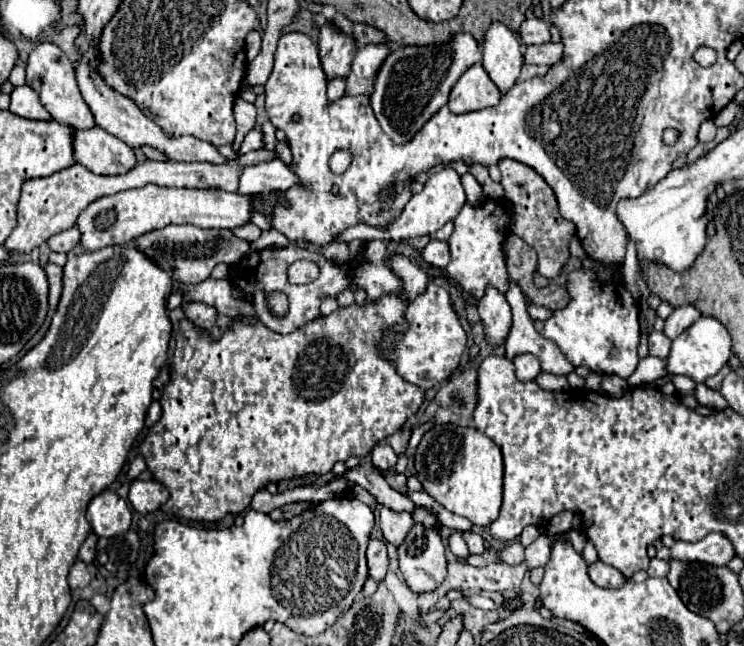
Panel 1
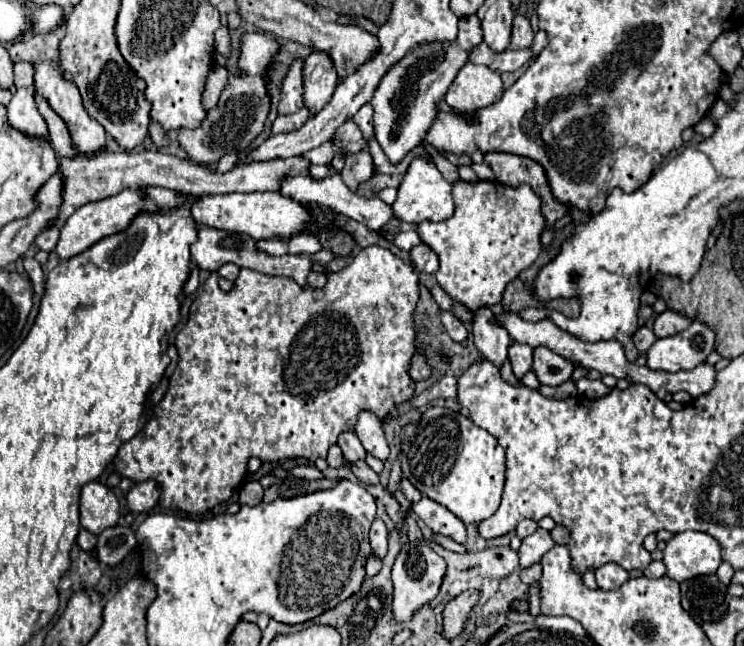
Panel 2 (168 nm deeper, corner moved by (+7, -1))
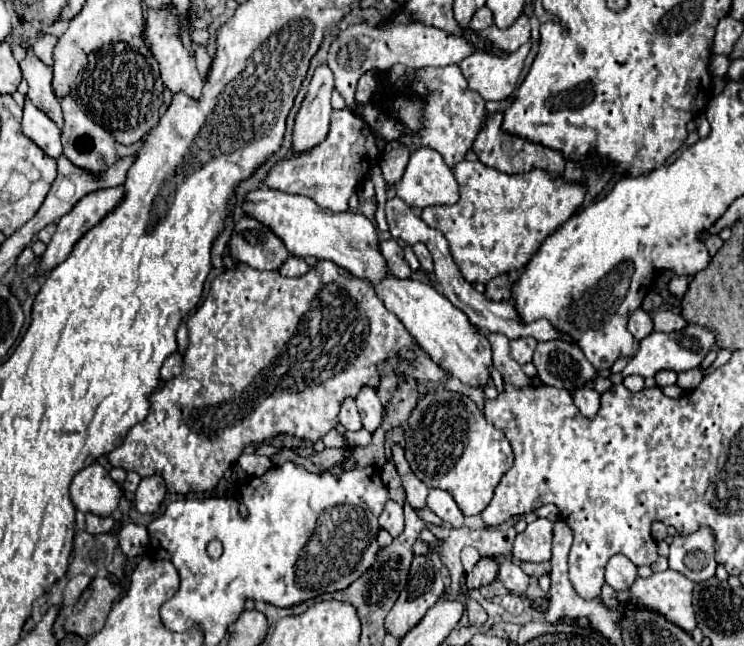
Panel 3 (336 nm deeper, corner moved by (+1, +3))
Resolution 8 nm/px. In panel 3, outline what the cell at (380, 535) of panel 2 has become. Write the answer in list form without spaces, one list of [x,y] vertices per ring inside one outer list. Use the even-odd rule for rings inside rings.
[[[388,499],[382,515],[380,515],[380,527],[384,527],[392,537],[398,537],[404,529],[404,511],[402,505]]]

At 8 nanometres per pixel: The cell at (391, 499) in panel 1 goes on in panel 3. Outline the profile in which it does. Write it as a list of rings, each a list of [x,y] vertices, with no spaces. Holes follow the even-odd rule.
[[[346,397],[346,401],[342,401],[338,419],[340,419],[340,423],[342,423],[348,431],[358,431],[358,429],[362,427],[362,423],[360,423],[360,413],[358,413],[356,403],[354,403],[352,397]]]

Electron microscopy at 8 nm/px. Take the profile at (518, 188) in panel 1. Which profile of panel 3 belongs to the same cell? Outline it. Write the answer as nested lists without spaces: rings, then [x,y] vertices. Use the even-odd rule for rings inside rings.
[[[496,111],[496,113],[490,113],[486,115],[486,121],[474,141],[474,147],[472,151],[478,155],[478,159],[484,163],[484,165],[490,165],[498,171],[504,171],[504,173],[526,173],[526,171],[532,171],[532,169],[546,169],[552,177],[558,177],[564,173],[564,155],[556,149],[550,149],[550,147],[544,147],[544,145],[538,145],[538,143],[532,143],[528,139],[522,139],[522,137],[516,137],[512,133],[506,133],[502,129],[502,119],[504,119],[504,113],[502,111]]]

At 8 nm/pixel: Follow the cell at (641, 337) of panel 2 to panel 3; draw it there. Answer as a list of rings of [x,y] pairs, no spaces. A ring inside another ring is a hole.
[[[638,307],[628,319],[628,331],[634,335],[634,339],[644,339],[652,333],[652,317],[642,307]]]

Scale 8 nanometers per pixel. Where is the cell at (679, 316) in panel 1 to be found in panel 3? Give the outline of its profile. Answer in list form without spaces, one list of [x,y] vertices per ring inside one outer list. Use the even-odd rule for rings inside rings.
[[[658,311],[654,315],[654,331],[680,331],[686,327],[686,321],[682,319],[682,315],[676,315],[672,311]]]

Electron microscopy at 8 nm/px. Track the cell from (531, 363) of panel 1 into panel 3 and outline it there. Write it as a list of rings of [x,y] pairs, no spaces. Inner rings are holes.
[[[520,337],[520,339],[510,341],[510,357],[512,357],[514,361],[518,361],[520,365],[532,361],[536,343],[538,343],[538,341],[534,341],[534,337]]]

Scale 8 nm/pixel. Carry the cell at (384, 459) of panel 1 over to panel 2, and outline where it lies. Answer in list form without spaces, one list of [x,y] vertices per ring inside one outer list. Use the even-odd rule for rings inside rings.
[[[362,411],[356,423],[356,435],[362,443],[362,447],[366,449],[366,453],[374,455],[380,461],[388,459],[388,443],[384,439],[384,431],[382,431],[382,421],[368,411]]]

